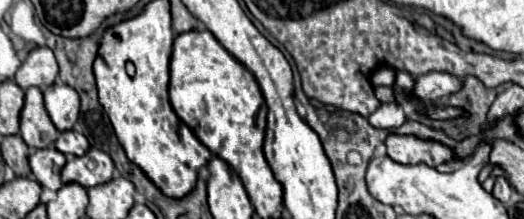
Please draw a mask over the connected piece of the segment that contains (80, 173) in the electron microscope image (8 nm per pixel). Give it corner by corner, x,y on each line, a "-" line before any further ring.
90,149
82,157
72,157
62,169
64,183
80,183
82,187
94,187
110,181
114,175
114,161
110,171
110,155
100,149

